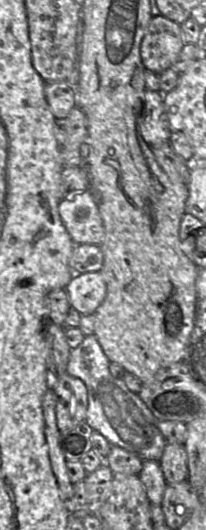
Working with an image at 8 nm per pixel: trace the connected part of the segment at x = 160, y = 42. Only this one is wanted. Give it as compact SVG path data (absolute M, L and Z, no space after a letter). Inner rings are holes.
M152 16L140 44L145 69L161 74L178 58L185 42L178 23L162 16Z

